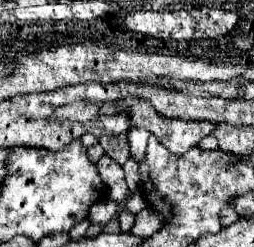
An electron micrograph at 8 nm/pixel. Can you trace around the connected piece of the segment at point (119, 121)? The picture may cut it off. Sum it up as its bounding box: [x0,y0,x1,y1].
[116,111,132,135]

